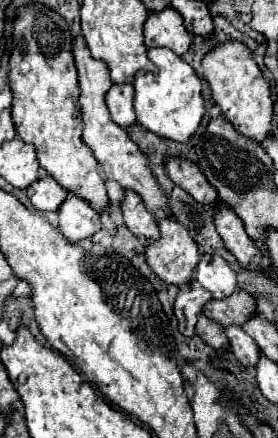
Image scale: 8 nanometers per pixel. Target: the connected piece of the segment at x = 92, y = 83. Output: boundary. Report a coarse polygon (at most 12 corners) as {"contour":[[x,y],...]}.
{"contour":[[73,41],[83,141],[103,173],[139,193],[149,211],[165,193],[147,157],[105,105],[107,65]]}

